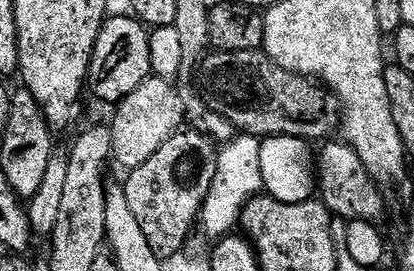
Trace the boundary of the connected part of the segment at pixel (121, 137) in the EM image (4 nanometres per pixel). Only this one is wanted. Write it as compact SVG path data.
M151 75L144 84L136 87L132 95L117 102L114 122L109 122L108 128L112 135L112 157L119 161L126 171L140 167L172 139L183 128L186 116L182 106L182 94L176 88L175 82L165 77Z

